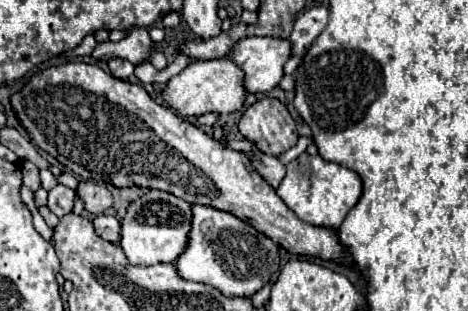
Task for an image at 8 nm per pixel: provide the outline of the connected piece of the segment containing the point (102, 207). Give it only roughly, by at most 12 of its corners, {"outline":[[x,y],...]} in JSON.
{"outline":[[82,181],[76,193],[84,207],[100,215],[112,207],[104,185]]}

